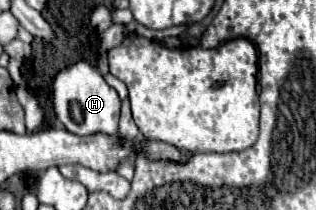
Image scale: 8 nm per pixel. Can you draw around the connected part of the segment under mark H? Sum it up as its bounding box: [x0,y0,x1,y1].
[53,61,121,135]

